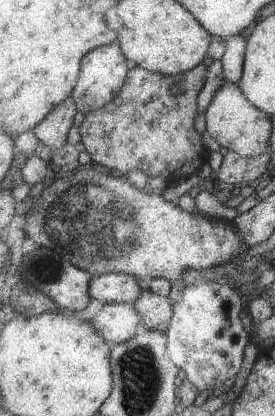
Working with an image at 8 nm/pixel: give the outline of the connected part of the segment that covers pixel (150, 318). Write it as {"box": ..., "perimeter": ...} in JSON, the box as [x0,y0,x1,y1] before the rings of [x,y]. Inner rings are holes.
{"box":[134,290,175,333],"perimeter":[[[146,290],[134,303],[136,309],[142,314],[142,324],[147,330],[166,333],[169,330],[175,302],[169,297],[158,295]]]}

